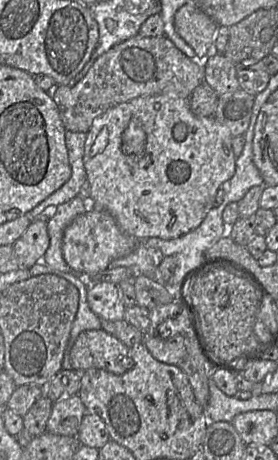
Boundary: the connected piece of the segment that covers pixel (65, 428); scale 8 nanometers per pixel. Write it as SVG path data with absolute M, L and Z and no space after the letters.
M78 394L64 397L53 403L52 412L47 422L47 432L77 437L86 413L87 408Z

